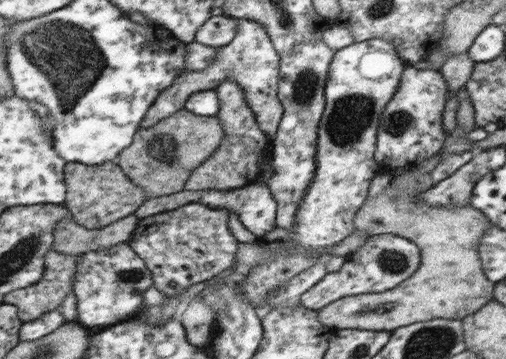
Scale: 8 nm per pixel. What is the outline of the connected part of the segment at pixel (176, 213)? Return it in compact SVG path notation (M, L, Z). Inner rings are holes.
M190 202L165 213L138 219L128 242L146 261L154 277L154 287L167 295L167 301L161 307L148 307L139 313L137 320L151 326L163 326L173 318L180 303L176 293L236 266L238 239L229 229L228 211L202 202Z

